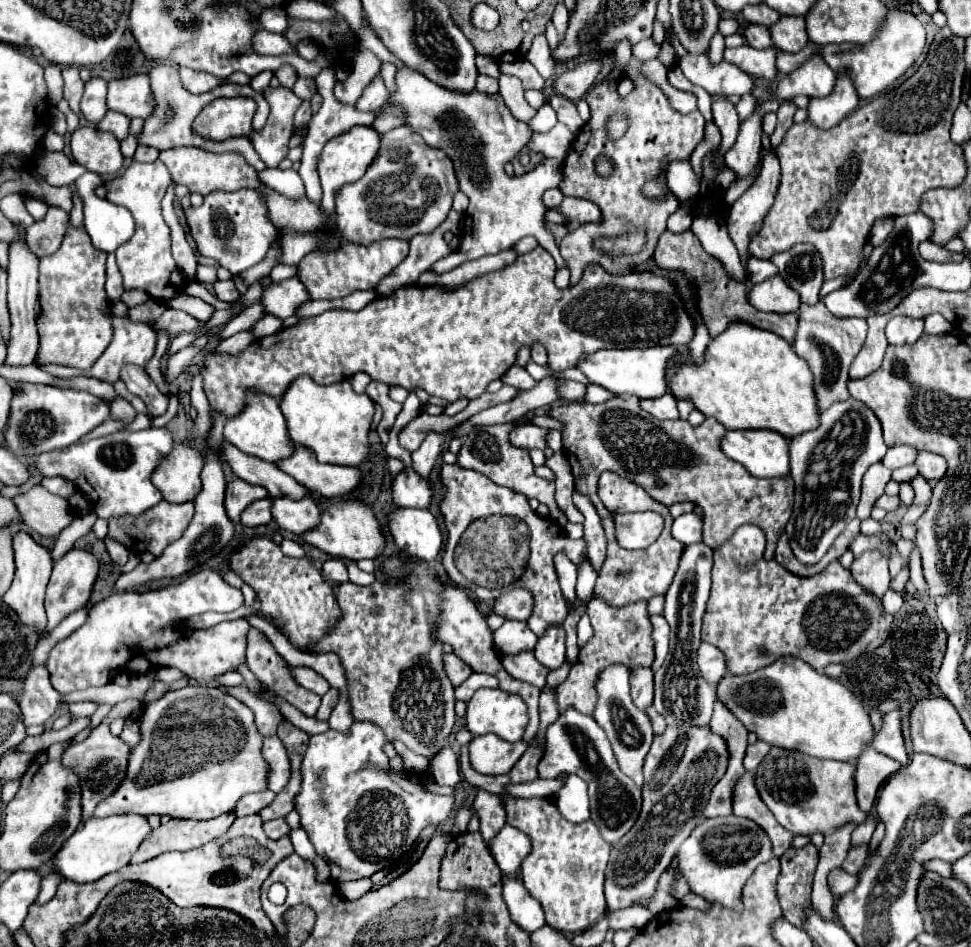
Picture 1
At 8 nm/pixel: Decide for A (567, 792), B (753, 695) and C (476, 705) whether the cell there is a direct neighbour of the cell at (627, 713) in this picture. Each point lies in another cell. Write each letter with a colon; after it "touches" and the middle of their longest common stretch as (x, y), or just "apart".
A: apart
B: apart
C: apart

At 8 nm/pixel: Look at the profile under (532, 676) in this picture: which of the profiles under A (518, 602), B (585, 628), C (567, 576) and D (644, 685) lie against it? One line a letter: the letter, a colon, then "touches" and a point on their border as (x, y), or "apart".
A: apart
B: apart
C: apart
D: apart

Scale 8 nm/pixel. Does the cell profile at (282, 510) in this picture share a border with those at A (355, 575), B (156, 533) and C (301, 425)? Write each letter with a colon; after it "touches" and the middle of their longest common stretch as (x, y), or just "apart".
A: apart
B: apart
C: apart

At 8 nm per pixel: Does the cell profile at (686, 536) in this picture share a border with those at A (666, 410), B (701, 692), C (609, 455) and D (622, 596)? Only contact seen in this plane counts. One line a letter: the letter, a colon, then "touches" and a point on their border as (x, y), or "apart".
A: apart
B: touches (693, 543)
C: touches (702, 529)
D: touches (673, 535)

